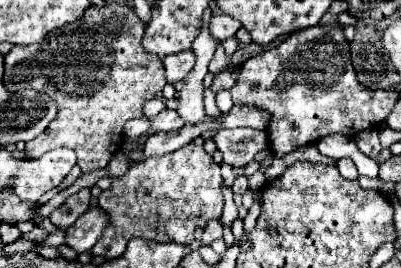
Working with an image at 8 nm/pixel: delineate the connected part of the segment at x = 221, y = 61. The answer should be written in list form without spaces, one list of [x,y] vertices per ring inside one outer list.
[[[218,46],[216,52],[214,52],[214,60],[210,62],[208,70],[210,70],[210,74],[220,74],[226,66],[228,66],[228,56],[224,54],[224,48]]]

